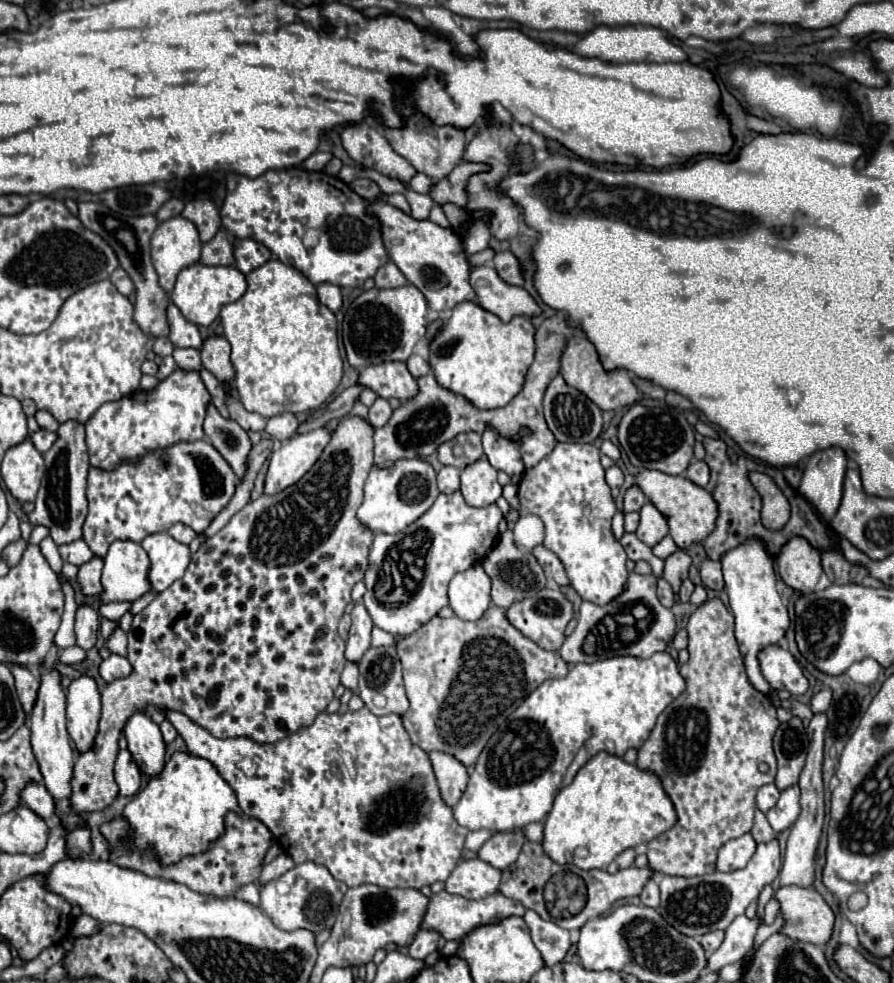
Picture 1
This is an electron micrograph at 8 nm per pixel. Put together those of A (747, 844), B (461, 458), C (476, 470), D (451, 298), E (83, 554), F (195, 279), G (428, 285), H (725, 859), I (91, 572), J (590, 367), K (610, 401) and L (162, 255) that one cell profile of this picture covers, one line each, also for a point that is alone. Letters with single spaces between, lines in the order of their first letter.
A H
B
C
D G
E
F
I
J K
L

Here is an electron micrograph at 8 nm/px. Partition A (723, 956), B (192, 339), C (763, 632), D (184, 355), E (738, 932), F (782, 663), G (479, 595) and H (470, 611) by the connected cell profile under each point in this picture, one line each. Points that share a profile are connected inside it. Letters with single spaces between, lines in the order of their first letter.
A E
B
C
D
F
G H

